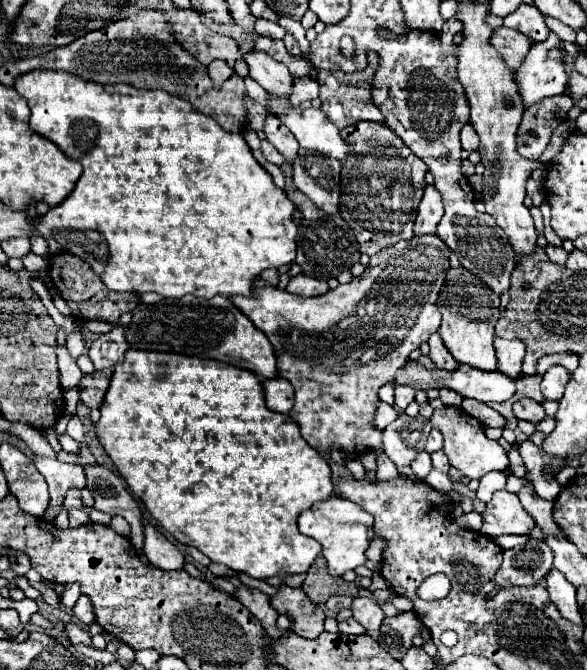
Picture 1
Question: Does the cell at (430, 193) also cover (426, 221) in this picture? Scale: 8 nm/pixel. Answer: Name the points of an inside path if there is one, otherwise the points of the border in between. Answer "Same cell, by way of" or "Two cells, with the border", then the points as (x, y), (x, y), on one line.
Same cell, by way of (426, 217)

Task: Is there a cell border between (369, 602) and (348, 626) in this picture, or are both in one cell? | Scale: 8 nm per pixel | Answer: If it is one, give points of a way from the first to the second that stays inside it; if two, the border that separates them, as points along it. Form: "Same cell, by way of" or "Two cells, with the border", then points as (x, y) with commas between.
Two cells, with the border (353, 617), (359, 623), (361, 623), (361, 625), (366, 629), (366, 632)

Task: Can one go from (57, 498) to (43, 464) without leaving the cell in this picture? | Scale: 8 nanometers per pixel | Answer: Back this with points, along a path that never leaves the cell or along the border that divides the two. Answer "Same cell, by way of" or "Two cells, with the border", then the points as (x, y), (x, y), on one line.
Same cell, by way of (52, 488)

